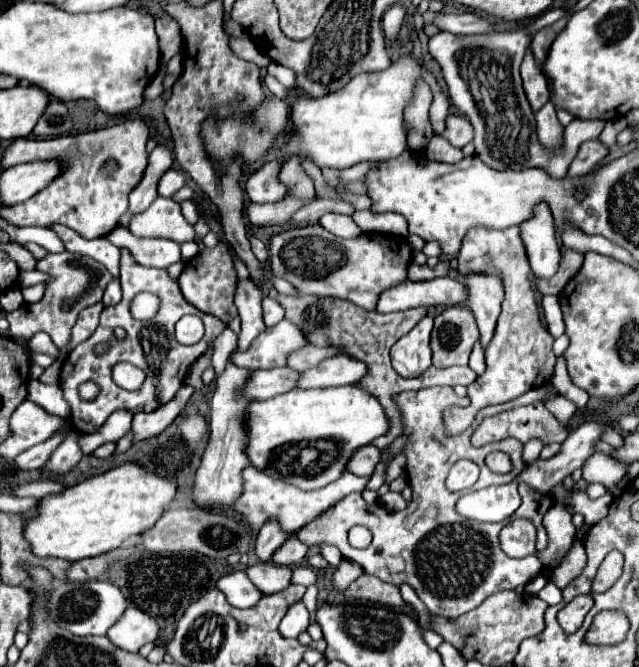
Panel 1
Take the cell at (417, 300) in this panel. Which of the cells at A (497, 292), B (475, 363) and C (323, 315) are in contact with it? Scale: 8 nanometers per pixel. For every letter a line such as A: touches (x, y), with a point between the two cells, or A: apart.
A: touches (466, 292)
B: apart
C: touches (400, 311)

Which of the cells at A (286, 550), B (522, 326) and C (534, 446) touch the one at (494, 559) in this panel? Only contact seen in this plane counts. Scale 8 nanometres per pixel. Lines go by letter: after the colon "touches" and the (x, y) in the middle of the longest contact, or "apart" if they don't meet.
A: touches (302, 541)
B: touches (478, 411)
C: touches (521, 454)

